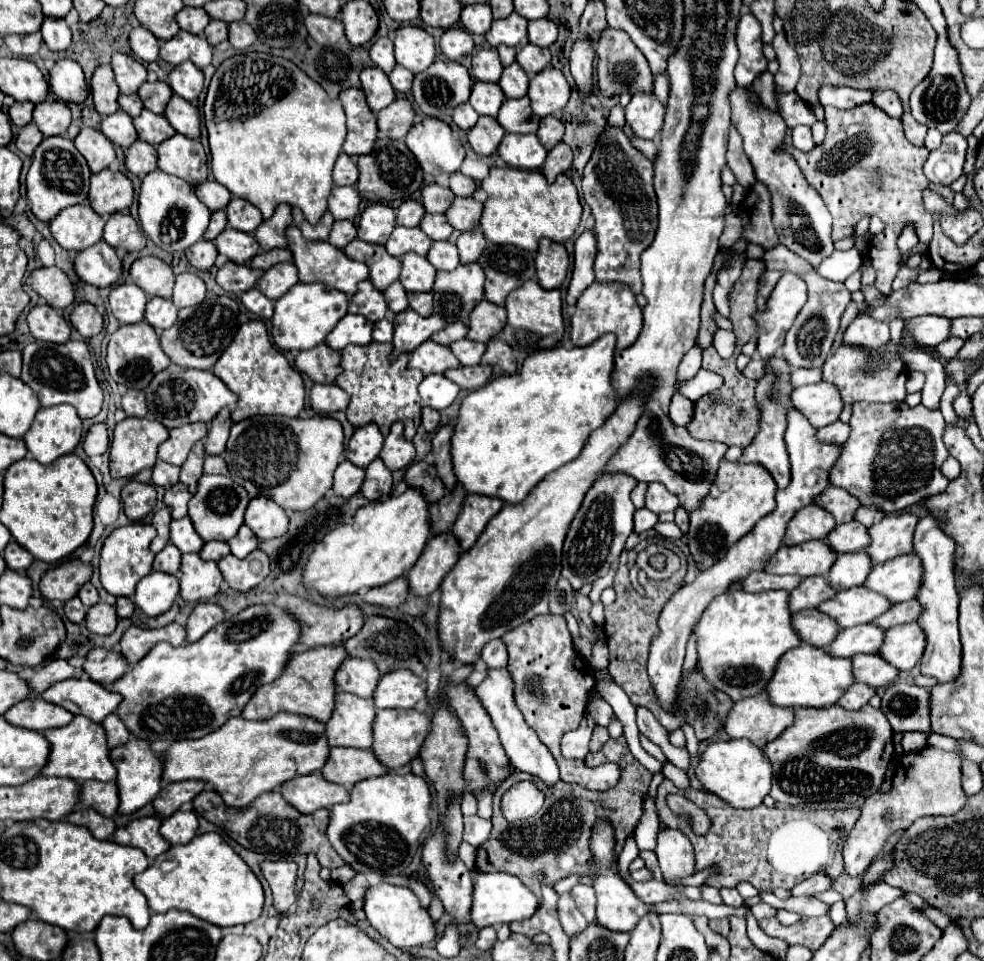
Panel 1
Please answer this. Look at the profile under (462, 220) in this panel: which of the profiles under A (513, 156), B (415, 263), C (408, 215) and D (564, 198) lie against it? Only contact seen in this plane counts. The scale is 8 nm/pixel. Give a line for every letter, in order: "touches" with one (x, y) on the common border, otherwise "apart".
A: apart
B: apart
C: apart
D: touches (481, 214)

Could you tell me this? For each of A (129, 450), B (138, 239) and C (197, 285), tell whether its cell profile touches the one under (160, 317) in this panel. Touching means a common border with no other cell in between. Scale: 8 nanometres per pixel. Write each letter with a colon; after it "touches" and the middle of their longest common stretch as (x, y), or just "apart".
A: apart
B: apart
C: touches (174, 304)

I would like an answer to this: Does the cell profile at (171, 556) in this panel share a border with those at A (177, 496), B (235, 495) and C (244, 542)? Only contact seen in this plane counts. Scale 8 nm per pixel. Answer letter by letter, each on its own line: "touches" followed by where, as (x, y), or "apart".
A: apart
B: apart
C: apart

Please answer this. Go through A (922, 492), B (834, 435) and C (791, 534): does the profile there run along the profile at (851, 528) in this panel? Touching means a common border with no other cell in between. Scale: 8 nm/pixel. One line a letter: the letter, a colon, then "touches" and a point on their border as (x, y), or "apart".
A: apart
B: apart
C: touches (829, 532)

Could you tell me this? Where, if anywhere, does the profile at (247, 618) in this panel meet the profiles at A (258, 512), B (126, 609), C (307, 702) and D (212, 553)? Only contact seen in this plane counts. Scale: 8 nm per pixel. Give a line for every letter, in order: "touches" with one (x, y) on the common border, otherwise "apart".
A: apart
B: apart
C: touches (269, 682)
D: apart

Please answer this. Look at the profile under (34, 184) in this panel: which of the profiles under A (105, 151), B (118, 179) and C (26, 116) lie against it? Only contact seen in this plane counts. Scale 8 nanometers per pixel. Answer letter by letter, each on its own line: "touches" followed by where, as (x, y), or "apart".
A: touches (82, 155)
B: touches (89, 188)
C: apart

